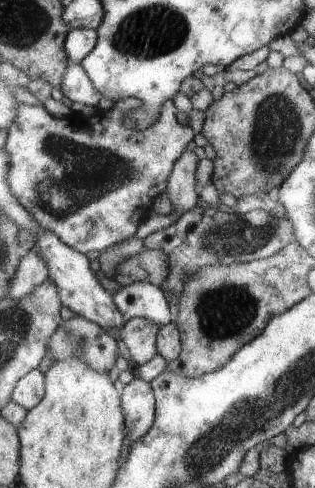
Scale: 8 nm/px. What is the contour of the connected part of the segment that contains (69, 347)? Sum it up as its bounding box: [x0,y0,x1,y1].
[46,315,120,373]

